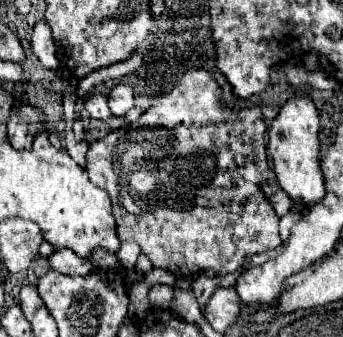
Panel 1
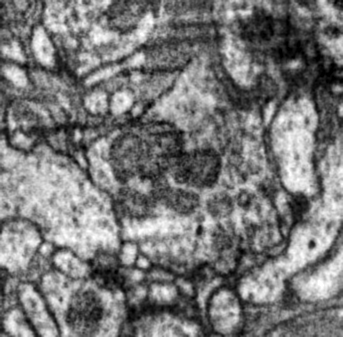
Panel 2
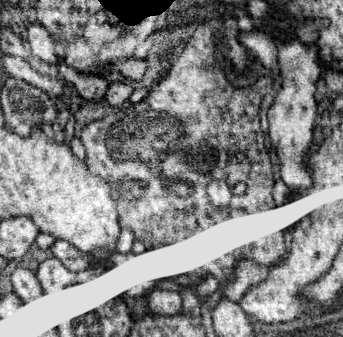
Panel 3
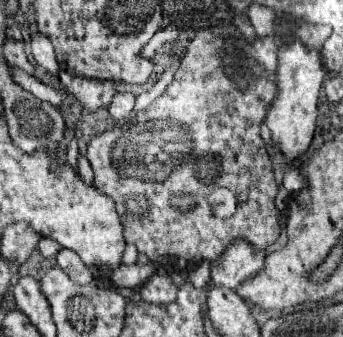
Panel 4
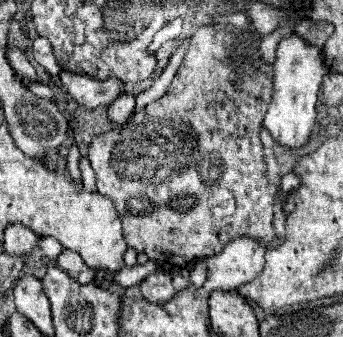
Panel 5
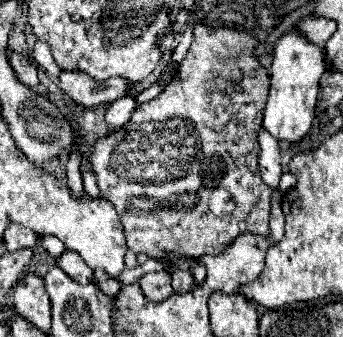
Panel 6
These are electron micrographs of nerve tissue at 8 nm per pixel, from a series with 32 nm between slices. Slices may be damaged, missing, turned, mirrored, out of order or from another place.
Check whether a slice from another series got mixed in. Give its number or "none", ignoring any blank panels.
none

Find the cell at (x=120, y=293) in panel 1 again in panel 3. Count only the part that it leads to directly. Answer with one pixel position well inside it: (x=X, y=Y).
(x=108, y=324)

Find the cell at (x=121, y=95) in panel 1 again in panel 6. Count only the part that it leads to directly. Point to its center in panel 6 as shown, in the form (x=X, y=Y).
(x=117, y=116)

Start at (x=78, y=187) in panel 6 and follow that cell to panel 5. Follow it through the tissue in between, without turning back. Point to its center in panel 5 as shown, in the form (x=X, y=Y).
(x=74, y=159)

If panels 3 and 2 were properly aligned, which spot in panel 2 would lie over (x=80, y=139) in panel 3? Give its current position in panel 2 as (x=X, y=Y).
(x=85, y=154)

